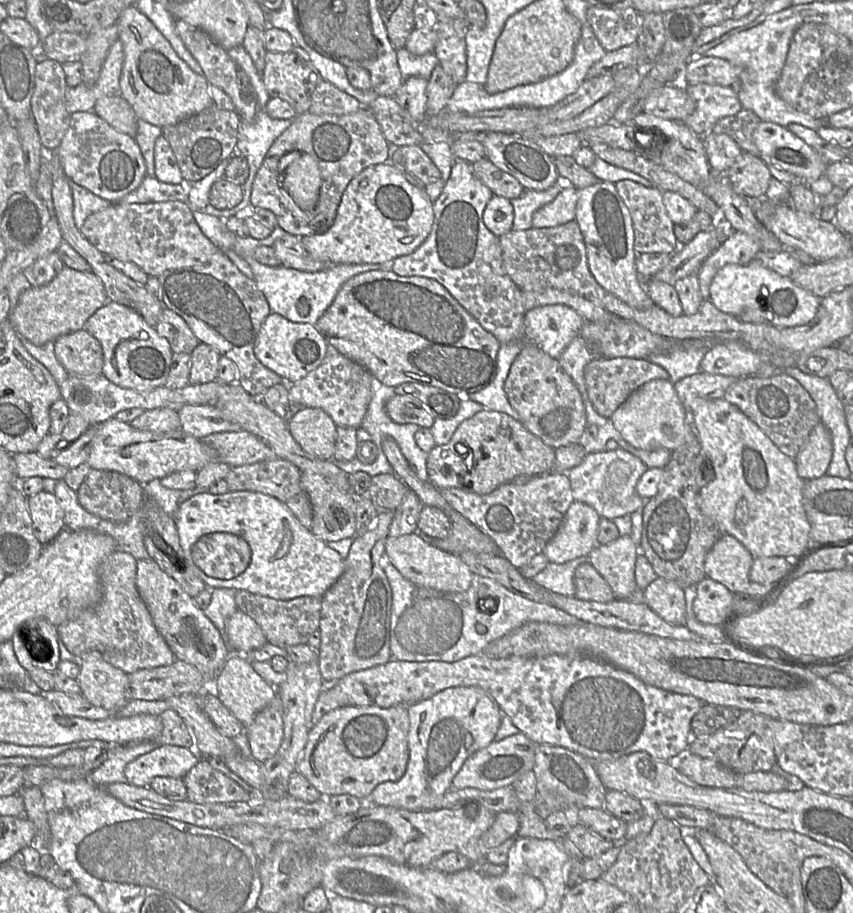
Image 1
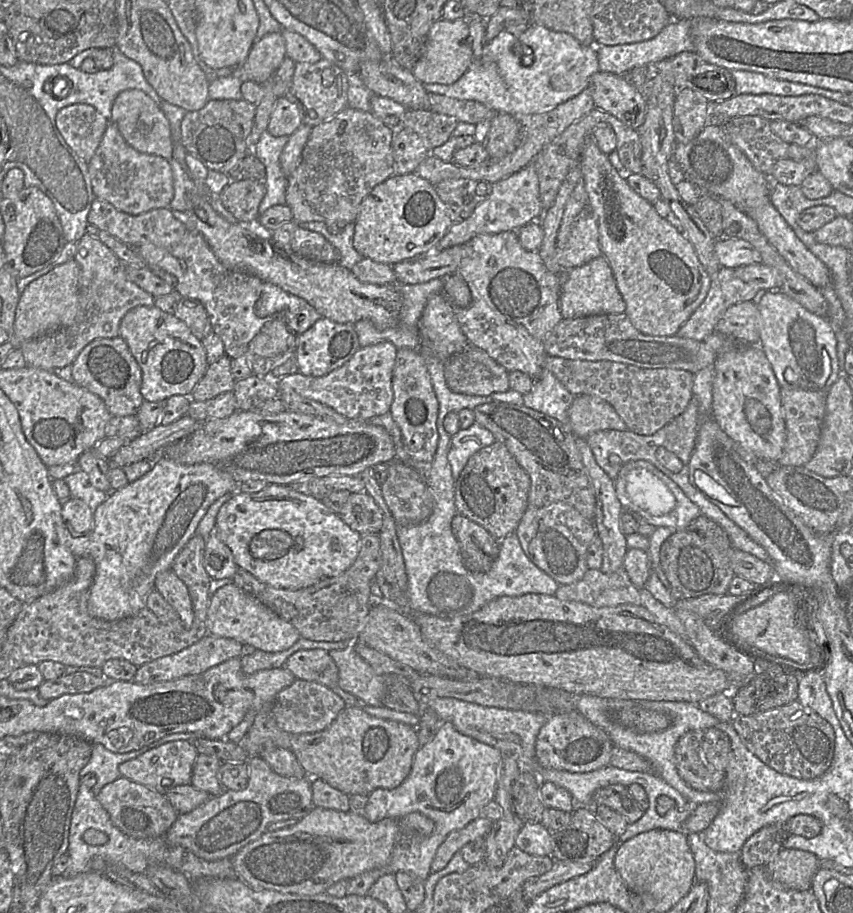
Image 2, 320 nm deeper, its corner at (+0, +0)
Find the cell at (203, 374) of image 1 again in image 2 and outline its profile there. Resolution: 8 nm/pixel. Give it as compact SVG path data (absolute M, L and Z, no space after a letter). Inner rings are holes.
M224 354L208 365L189 397L194 401L212 399L221 393L232 391L235 381L231 373L231 358Z

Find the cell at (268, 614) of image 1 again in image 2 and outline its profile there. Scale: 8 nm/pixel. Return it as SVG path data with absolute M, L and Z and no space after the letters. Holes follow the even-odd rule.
M369 533L361 534L357 558L346 571L339 576L323 578L311 586L301 589L277 588L260 581L239 567L232 581L290 622L303 638L337 642L356 639L364 628L369 609L375 601L372 582L375 580L380 565L379 533Z

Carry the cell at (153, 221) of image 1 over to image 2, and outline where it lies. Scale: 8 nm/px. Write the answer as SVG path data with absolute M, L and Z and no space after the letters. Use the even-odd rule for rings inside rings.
M96 198L92 202L88 214L88 223L130 247L139 245L154 245L160 248L171 247L178 244L188 232L185 225L175 218L170 208L159 208L142 214L131 215L117 210L106 201Z

